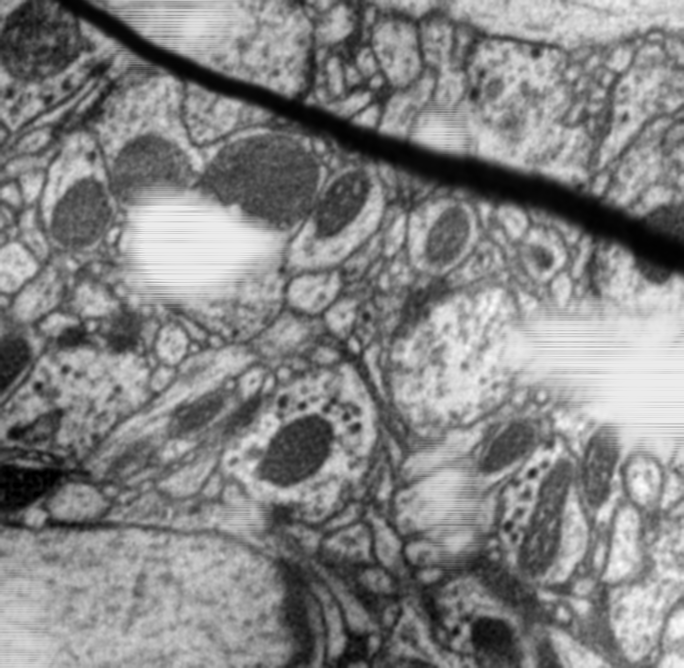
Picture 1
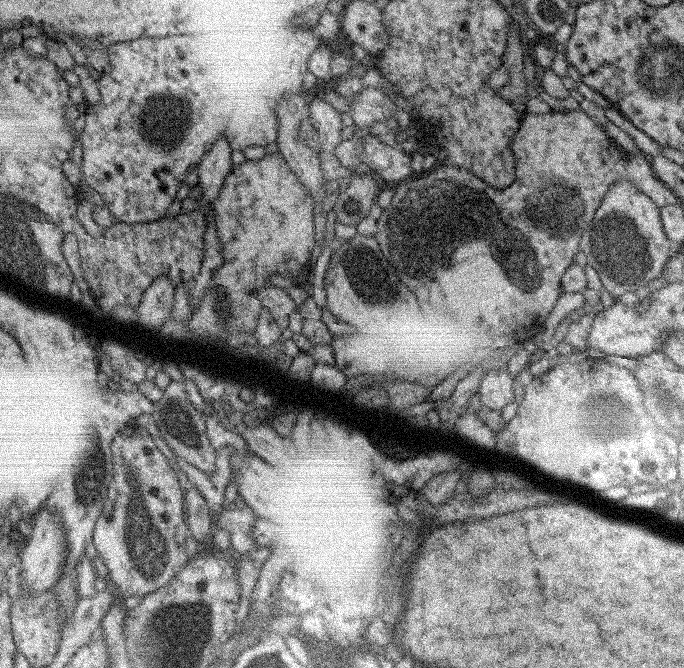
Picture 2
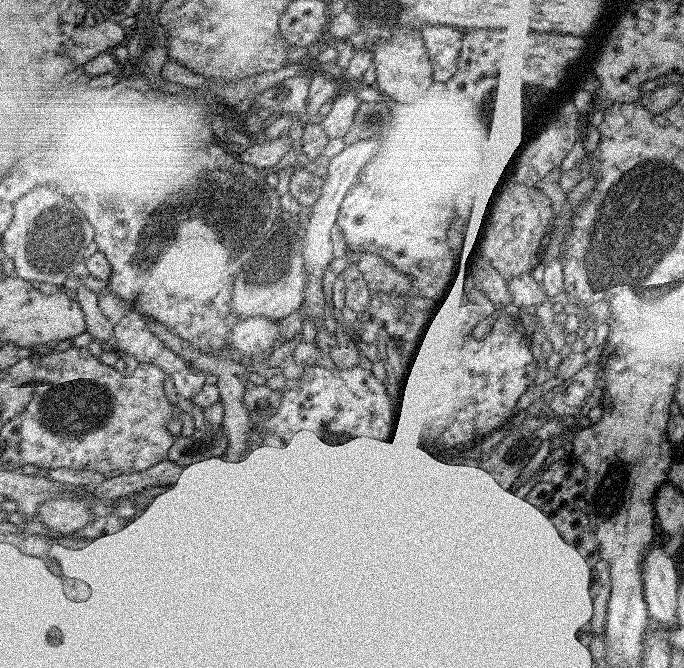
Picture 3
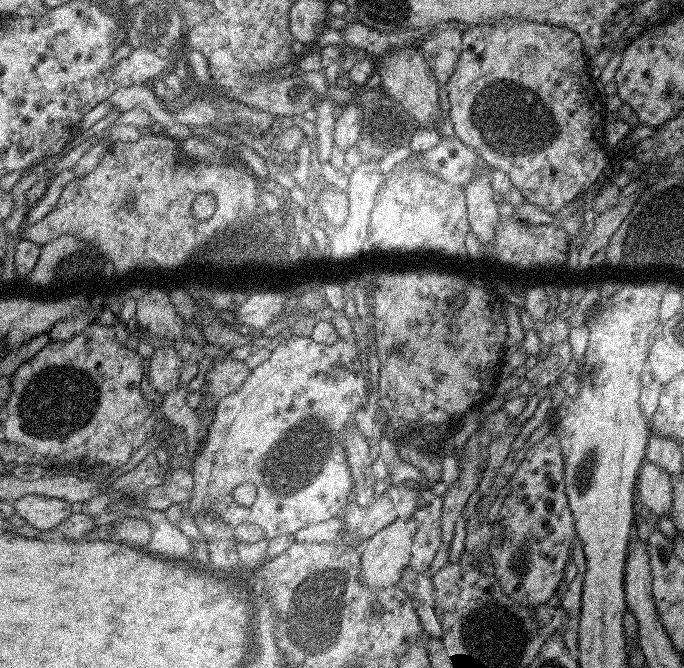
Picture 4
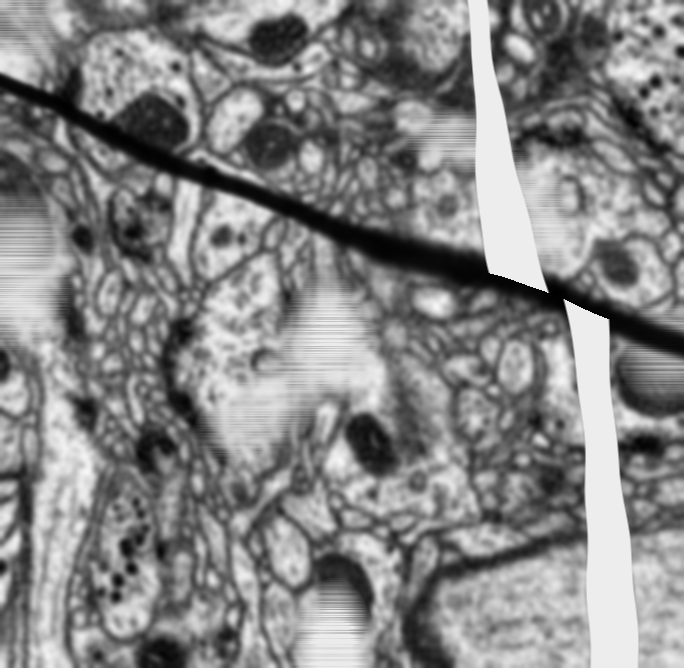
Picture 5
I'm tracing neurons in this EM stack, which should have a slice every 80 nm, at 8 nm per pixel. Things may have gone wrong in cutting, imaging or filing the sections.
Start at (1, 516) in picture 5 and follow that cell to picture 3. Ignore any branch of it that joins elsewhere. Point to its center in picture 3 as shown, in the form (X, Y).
(672, 508)

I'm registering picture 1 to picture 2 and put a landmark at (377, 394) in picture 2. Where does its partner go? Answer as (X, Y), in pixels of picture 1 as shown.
(285, 341)

